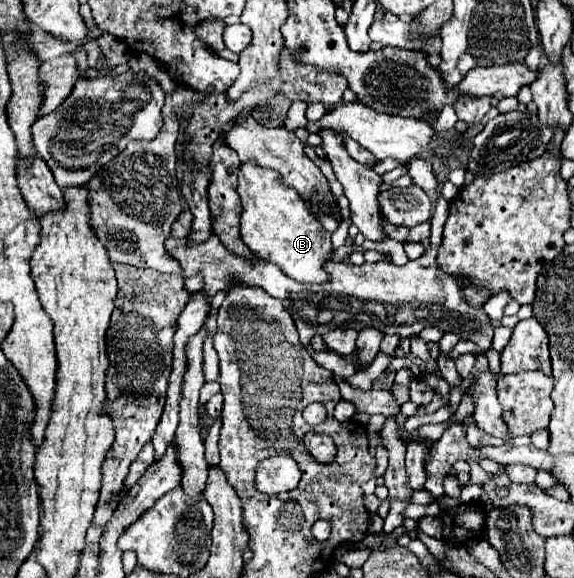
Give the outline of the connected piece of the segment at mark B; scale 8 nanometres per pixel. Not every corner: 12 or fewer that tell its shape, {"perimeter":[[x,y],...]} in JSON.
{"perimeter":[[241,163],[241,239],[325,283],[331,233],[275,169]]}

